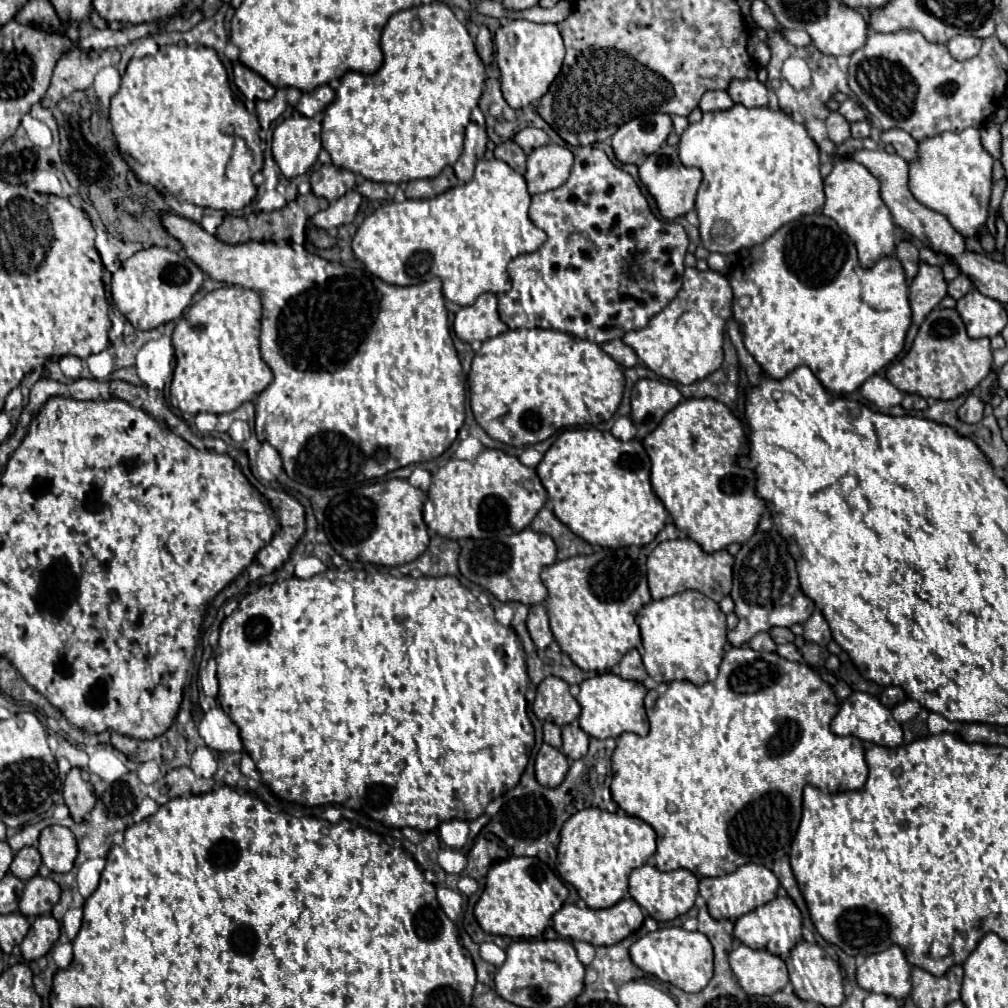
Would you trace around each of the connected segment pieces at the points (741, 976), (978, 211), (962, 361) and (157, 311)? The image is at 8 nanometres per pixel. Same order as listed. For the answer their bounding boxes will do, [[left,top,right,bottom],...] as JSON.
[[730,945,788,995],[910,127,994,237],[886,309,992,399],[112,247,204,329]]

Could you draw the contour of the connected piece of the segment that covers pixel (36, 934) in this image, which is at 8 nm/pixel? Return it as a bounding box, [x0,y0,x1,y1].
[20,915,60,961]

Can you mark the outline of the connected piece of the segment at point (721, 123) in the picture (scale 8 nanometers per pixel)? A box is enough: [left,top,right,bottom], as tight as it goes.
[678,105,824,255]

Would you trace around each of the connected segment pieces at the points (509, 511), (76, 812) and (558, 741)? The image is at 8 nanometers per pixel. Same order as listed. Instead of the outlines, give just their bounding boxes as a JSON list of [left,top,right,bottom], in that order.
[[423,449,548,539],[62,769,96,823],[544,723,562,749]]

